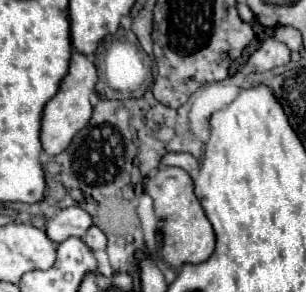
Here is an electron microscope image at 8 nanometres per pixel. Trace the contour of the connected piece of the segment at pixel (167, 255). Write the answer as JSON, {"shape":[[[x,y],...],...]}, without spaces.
{"shape":[[[161,166],[155,174],[143,180],[143,192],[153,198],[153,208],[157,216],[157,232],[161,234],[161,260],[173,268],[181,268],[185,262],[199,264],[207,260],[215,250],[215,234],[211,222],[207,220],[195,192],[193,180],[183,168]]]}

